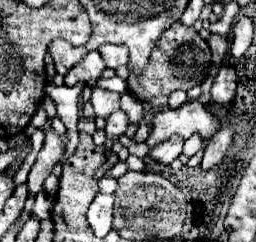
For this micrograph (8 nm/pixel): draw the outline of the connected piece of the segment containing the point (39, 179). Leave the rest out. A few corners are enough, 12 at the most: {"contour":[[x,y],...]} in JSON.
{"contour":[[46,132],[44,146],[28,176],[28,194],[36,196],[64,152],[62,138]]}

